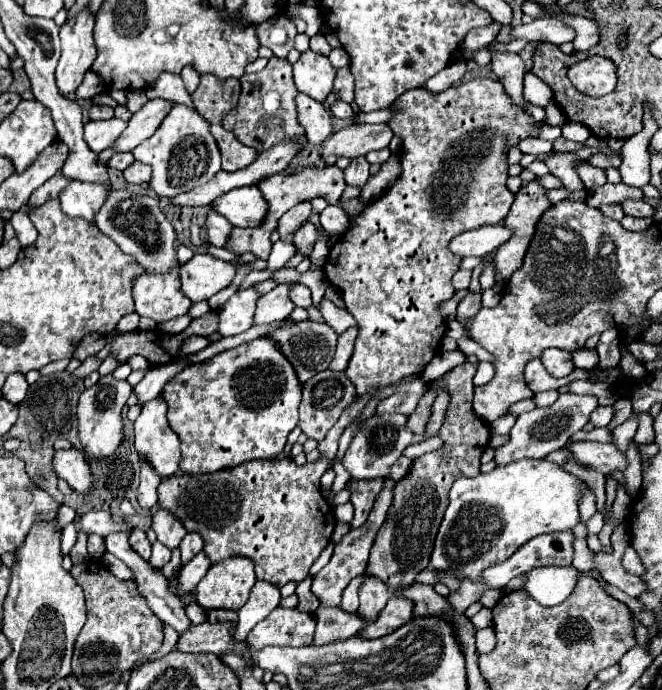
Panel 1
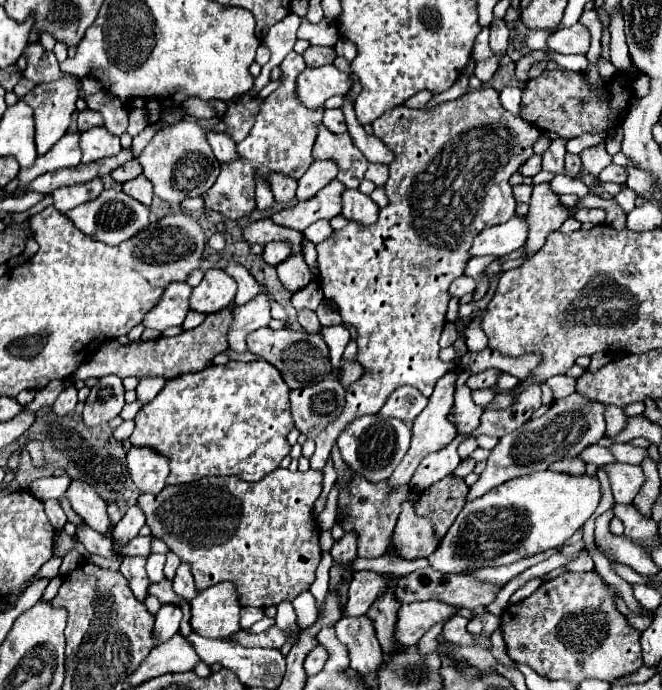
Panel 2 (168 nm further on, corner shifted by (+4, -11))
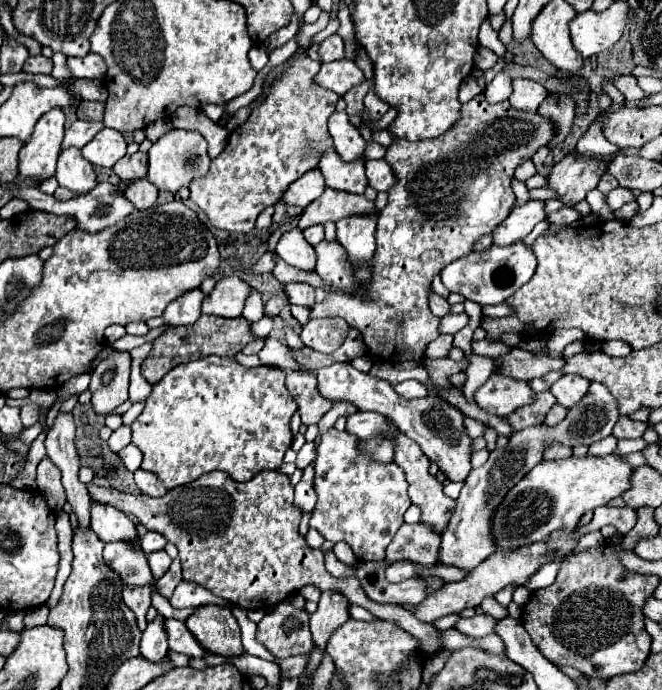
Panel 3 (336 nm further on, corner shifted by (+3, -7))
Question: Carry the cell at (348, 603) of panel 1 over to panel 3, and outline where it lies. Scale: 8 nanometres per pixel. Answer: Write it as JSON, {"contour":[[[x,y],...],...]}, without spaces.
{"contour":[[[395,562],[385,570],[387,582],[401,582],[401,580],[407,580],[409,576],[415,576],[411,562]]]}

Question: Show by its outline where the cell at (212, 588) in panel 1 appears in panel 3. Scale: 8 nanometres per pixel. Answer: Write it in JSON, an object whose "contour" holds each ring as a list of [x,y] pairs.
{"contour":[[[215,604],[199,606],[185,624],[207,652],[221,656],[243,654],[239,624],[229,608]]]}

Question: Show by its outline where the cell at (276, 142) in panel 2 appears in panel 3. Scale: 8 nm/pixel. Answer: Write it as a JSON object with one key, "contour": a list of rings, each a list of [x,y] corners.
{"contour":[[[301,46],[289,58],[289,66],[283,70],[281,78],[273,82],[273,88],[265,98],[265,102],[251,112],[245,124],[241,124],[237,130],[231,132],[225,150],[213,160],[213,168],[209,170],[209,176],[197,180],[197,184],[189,188],[191,200],[207,214],[213,226],[239,234],[253,230],[259,212],[265,206],[273,206],[291,182],[295,182],[305,172],[317,168],[317,160],[321,158],[321,152],[333,146],[333,140],[329,140],[329,132],[327,132],[327,118],[335,112],[335,104],[339,96],[335,92],[329,92],[313,84],[313,76],[317,74],[319,66],[321,62],[311,60],[307,48]]]}

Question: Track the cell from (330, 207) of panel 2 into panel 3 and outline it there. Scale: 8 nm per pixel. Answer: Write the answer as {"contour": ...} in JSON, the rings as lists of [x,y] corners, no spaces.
{"contour":[[[327,188],[315,202],[311,202],[301,218],[297,228],[305,230],[313,224],[325,224],[329,220],[337,222],[339,218],[345,218],[349,214],[371,214],[375,212],[375,204],[367,200],[363,194],[351,194]]]}

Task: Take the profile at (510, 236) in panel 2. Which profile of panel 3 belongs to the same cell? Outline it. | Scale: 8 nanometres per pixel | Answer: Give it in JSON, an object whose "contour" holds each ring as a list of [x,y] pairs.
{"contour":[[[529,200],[523,206],[517,206],[495,230],[493,230],[493,244],[497,246],[511,246],[519,240],[523,240],[537,222],[545,218],[543,202],[541,200]]]}

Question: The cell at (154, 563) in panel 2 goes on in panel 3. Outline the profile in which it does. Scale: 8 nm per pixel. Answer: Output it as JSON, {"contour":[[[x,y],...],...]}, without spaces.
{"contour":[[[165,550],[153,552],[153,554],[149,554],[147,558],[149,558],[149,566],[151,566],[151,572],[153,572],[153,578],[159,580],[159,578],[167,572],[167,568],[169,568],[169,564],[171,564],[171,558],[167,556]]]}

